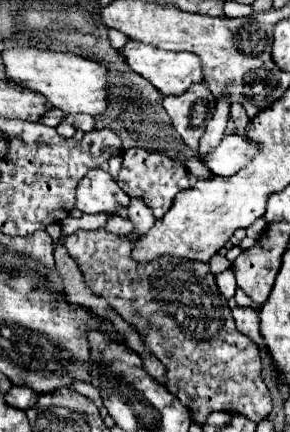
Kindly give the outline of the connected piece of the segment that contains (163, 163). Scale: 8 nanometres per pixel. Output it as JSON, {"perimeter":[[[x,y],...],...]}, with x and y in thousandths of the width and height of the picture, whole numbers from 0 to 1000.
{"perimeter":[[[445,343],[424,352],[424,389],[403,407],[403,421],[452,458],[479,458],[514,481],[534,481],[528,500],[541,509],[555,509],[562,495],[583,486],[603,449],[652,435],[645,394],[617,370],[597,370],[555,352],[507,352],[493,343]]]}

